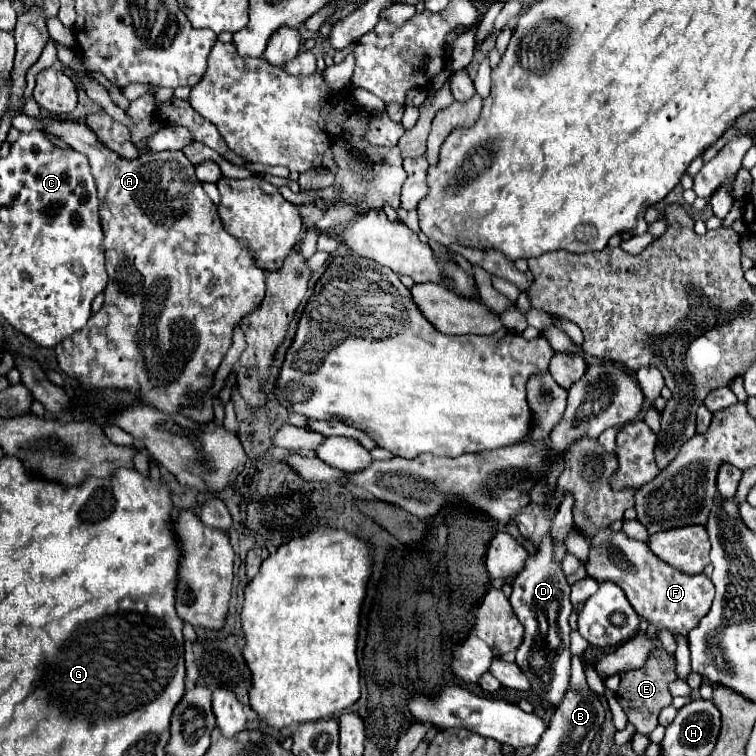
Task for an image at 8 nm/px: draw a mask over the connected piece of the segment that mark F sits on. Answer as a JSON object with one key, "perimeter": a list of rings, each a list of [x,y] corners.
{"perimeter":[[[609,527],[599,529],[597,535],[589,537],[587,541],[591,545],[589,563],[585,565],[587,575],[595,577],[597,581],[617,583],[625,591],[637,615],[655,627],[655,633],[651,635],[653,639],[657,639],[655,635],[661,629],[669,629],[673,637],[687,637],[687,633],[709,613],[715,589],[705,573],[697,573],[693,577],[687,573],[677,573],[677,569],[671,569],[671,565],[657,559],[647,543],[629,539],[623,531],[613,533]]]}

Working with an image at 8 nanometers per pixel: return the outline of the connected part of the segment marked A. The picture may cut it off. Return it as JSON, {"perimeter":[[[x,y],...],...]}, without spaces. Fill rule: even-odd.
{"perimeter":[[[47,119],[45,131],[75,151],[85,153],[91,163],[101,201],[99,219],[105,235],[103,245],[109,273],[101,311],[91,315],[85,329],[55,347],[59,367],[67,377],[83,385],[127,389],[153,409],[179,413],[181,405],[191,403],[189,391],[207,391],[211,387],[213,373],[231,347],[233,327],[263,301],[265,273],[255,265],[251,253],[225,231],[217,207],[195,175],[195,165],[183,151],[143,153],[129,161],[101,145],[95,133],[81,121]]]}

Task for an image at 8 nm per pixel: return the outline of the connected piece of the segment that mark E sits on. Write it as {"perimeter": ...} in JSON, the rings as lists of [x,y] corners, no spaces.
{"perimeter":[[[655,647],[653,653],[649,653],[649,659],[645,661],[645,665],[641,669],[633,669],[633,671],[625,671],[621,675],[621,683],[619,689],[615,693],[619,705],[623,707],[627,719],[631,725],[635,725],[637,733],[641,735],[651,735],[651,731],[657,727],[657,717],[659,711],[667,705],[671,705],[671,693],[669,693],[669,683],[677,679],[675,673],[675,659],[661,647]]]}

